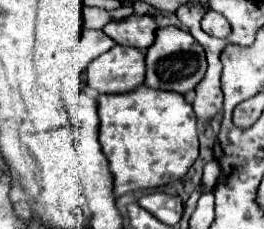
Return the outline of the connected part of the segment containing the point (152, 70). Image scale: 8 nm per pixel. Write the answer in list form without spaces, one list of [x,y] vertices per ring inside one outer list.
[[[166,26],[166,28],[156,30],[156,42],[146,52],[146,80],[144,80],[146,86],[186,94],[200,84],[204,74],[206,74],[204,50],[192,38],[190,32],[178,26]]]

